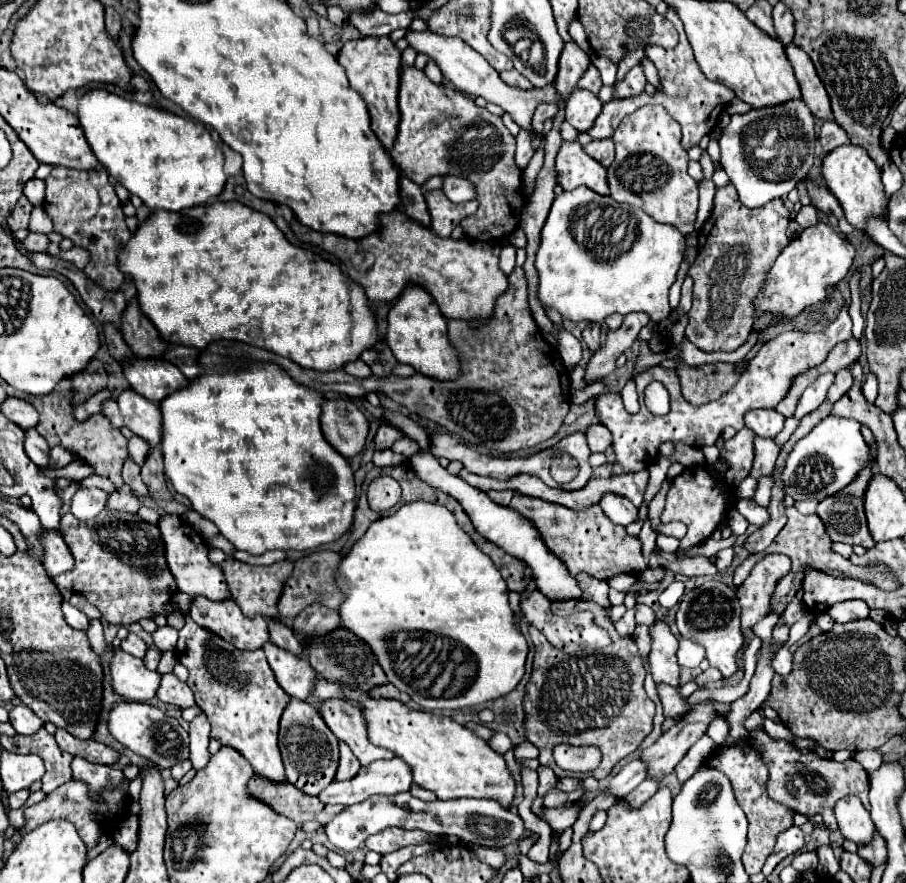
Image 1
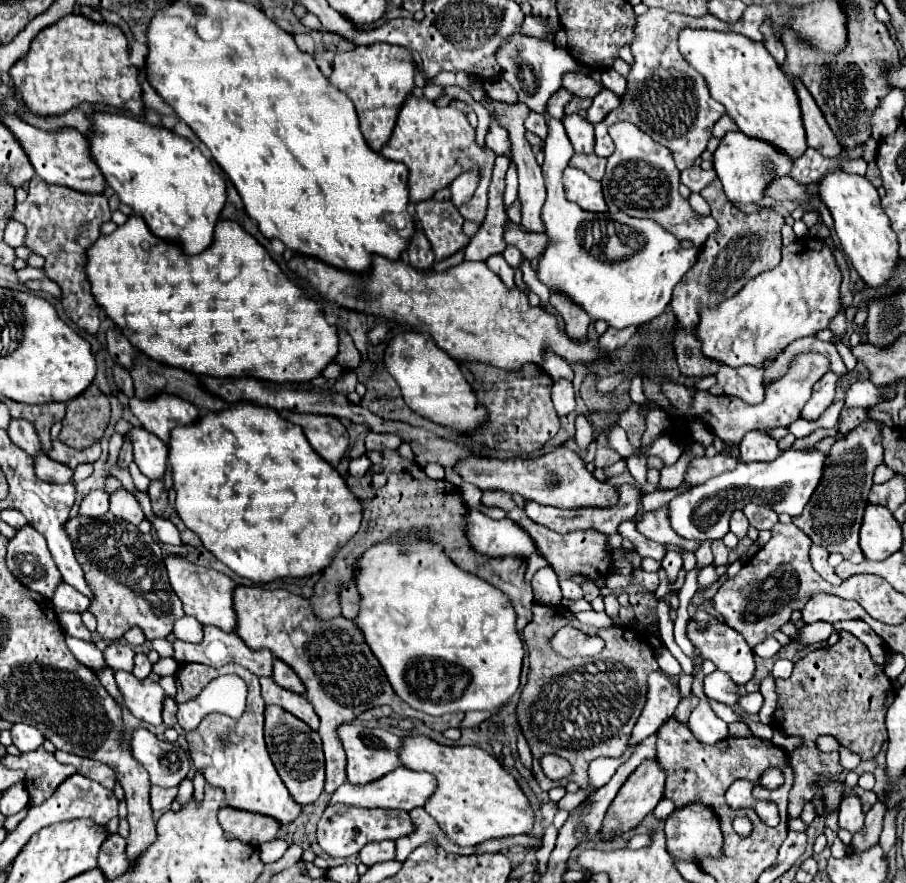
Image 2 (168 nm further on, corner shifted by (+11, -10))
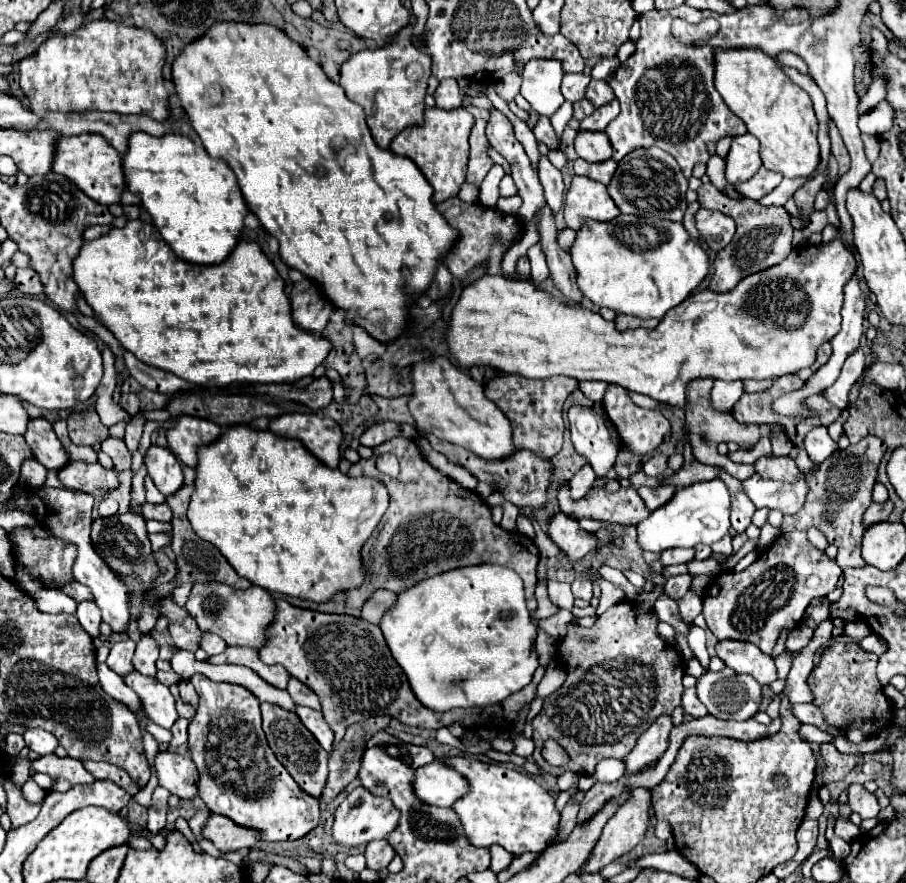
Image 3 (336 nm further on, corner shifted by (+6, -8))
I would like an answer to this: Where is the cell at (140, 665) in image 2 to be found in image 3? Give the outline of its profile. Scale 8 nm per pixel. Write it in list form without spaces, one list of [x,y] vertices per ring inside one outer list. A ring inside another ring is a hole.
[[[141,635],[135,655],[133,655],[135,671],[139,671],[143,675],[155,675],[157,673],[157,669],[155,669],[157,657],[159,657],[159,645],[153,641],[153,637]]]

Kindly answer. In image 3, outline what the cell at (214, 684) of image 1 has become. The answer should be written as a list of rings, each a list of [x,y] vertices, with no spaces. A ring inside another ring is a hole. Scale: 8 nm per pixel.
[[[193,675],[189,681],[201,697],[201,705],[193,721],[189,723],[189,751],[199,769],[199,795],[209,811],[225,815],[237,825],[257,829],[261,833],[261,839],[265,841],[299,839],[309,833],[319,823],[319,801],[315,797],[309,797],[293,781],[293,777],[269,749],[265,733],[261,729],[261,701],[249,689],[235,683],[217,683],[203,675]]]

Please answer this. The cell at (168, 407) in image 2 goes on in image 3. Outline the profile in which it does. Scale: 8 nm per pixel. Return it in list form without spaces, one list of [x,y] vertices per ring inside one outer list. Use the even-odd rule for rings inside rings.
[[[177,415],[171,419],[171,427],[165,429],[167,447],[183,461],[187,467],[195,467],[197,463],[197,447],[213,443],[221,435],[221,427],[213,421],[205,421],[199,417]]]

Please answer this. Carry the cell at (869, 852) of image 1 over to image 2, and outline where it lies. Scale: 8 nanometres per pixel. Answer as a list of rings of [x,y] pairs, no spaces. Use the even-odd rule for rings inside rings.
[[[878,799],[872,809],[866,813],[866,823],[862,827],[862,831],[858,831],[852,837],[852,849],[854,851],[866,851],[866,847],[872,847],[878,843],[880,831],[882,831],[882,819],[886,813],[888,805],[884,799]]]

